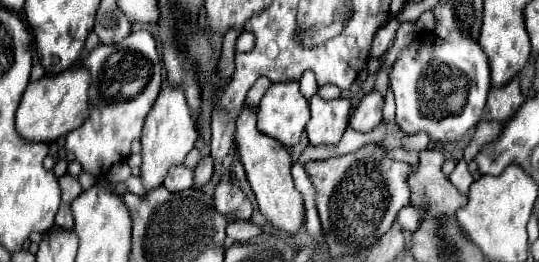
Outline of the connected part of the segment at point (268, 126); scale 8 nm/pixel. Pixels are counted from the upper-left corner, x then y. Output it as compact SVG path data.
M297 81L273 83L257 105L257 129L285 147L299 143L309 119L309 101L301 95Z

